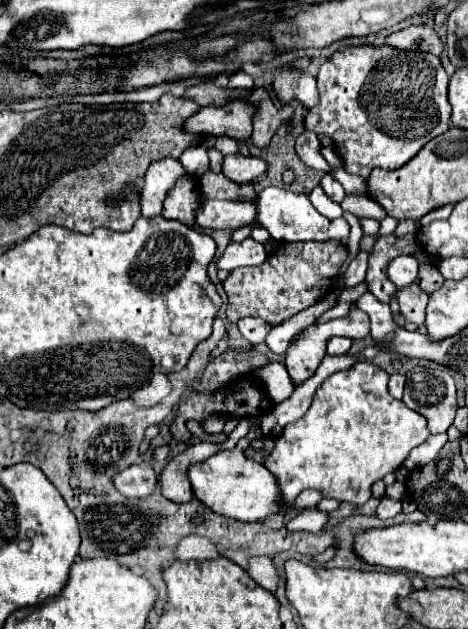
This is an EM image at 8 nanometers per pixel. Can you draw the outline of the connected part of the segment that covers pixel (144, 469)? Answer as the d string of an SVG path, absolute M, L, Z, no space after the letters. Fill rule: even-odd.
M147 463L131 465L115 475L115 487L125 497L143 499L143 497L149 497L157 489L157 473Z

